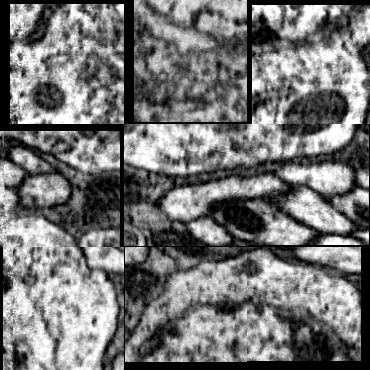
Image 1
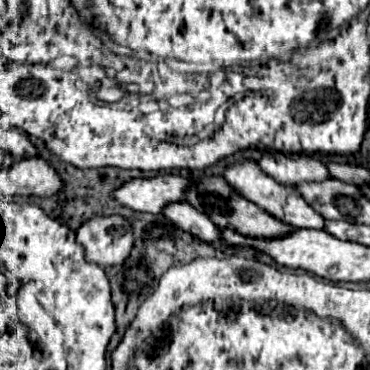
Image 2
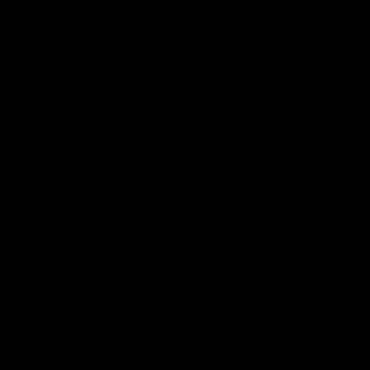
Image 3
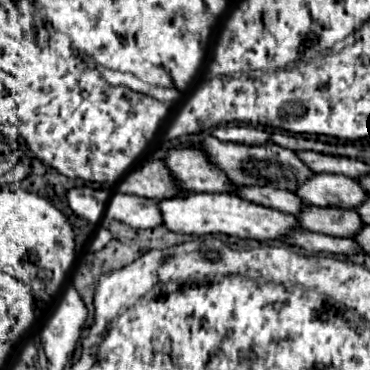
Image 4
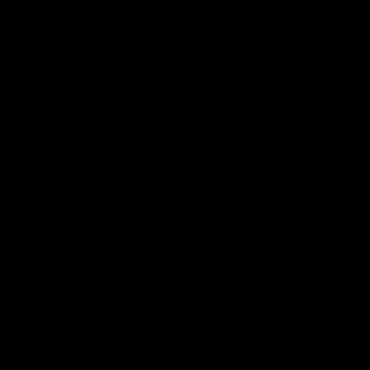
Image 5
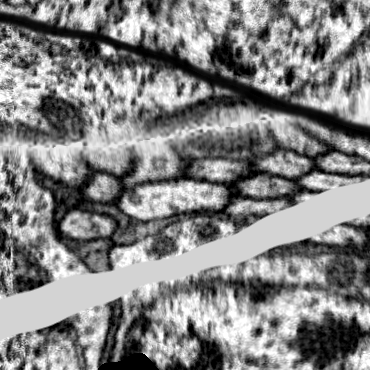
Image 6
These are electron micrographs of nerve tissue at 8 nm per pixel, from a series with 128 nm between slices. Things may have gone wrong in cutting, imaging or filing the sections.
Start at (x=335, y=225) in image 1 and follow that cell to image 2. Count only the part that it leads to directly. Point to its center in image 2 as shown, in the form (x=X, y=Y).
(x=287, y=204)

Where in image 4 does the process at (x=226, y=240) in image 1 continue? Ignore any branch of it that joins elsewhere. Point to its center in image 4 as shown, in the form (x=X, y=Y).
(x=138, y=213)

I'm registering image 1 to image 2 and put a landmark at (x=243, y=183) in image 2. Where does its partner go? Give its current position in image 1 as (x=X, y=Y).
(x=242, y=185)

